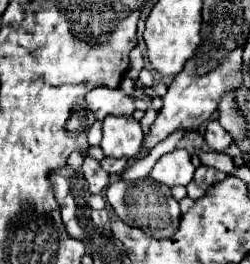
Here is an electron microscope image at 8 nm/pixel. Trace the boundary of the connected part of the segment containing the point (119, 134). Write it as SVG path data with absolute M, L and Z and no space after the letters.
M107 117L103 121L103 141L101 149L107 157L127 157L139 155L143 145L143 129L133 117Z

